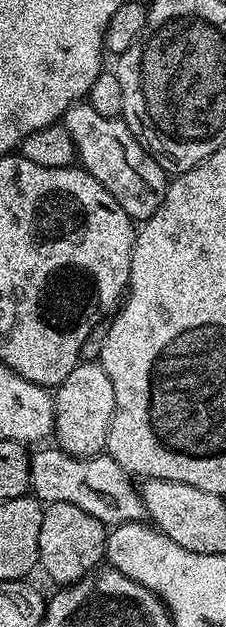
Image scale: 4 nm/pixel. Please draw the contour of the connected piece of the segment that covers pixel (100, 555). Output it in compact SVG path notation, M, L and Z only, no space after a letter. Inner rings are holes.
M49 503L44 507L42 517L42 530L38 532L38 553L40 554L39 566L56 582L56 585L77 583L79 579L86 579L92 572L101 566L104 559L104 546L108 540L109 528L98 517L90 517L78 505L66 505L65 503Z

